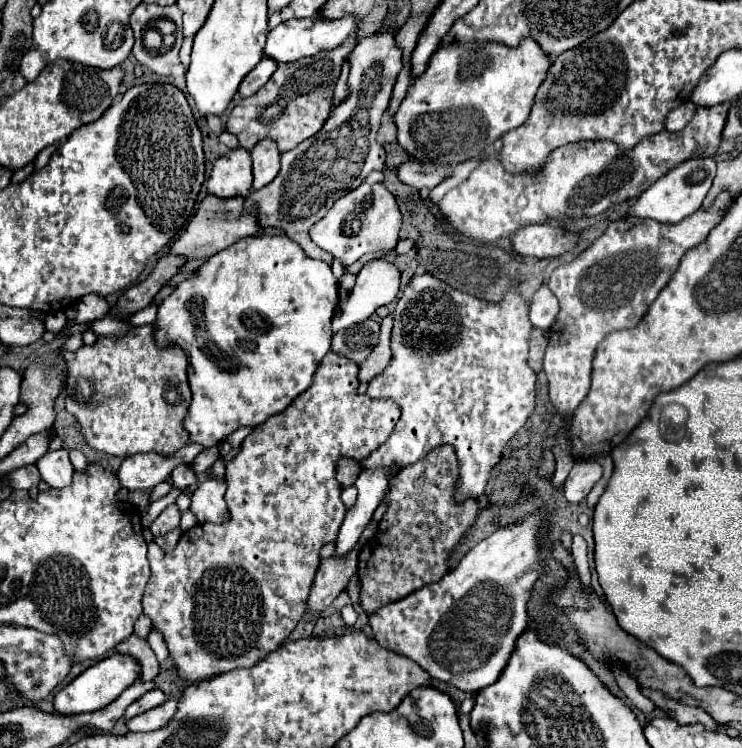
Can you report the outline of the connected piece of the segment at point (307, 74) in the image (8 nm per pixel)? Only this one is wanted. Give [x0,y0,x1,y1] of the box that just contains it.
[226,39,356,153]

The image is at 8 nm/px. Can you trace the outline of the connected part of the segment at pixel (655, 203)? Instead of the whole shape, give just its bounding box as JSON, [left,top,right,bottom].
[628,159,716,223]

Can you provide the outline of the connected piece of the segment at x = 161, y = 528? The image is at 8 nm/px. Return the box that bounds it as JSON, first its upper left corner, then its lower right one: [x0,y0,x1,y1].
[150,503,180,537]

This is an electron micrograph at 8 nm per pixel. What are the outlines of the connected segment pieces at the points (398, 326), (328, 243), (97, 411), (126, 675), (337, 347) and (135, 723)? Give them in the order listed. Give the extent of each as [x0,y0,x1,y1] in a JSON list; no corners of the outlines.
[[358,273,536,499],[310,183,402,267],[62,327,192,457],[54,653,140,715],[332,319,380,363],[126,699,178,731]]

